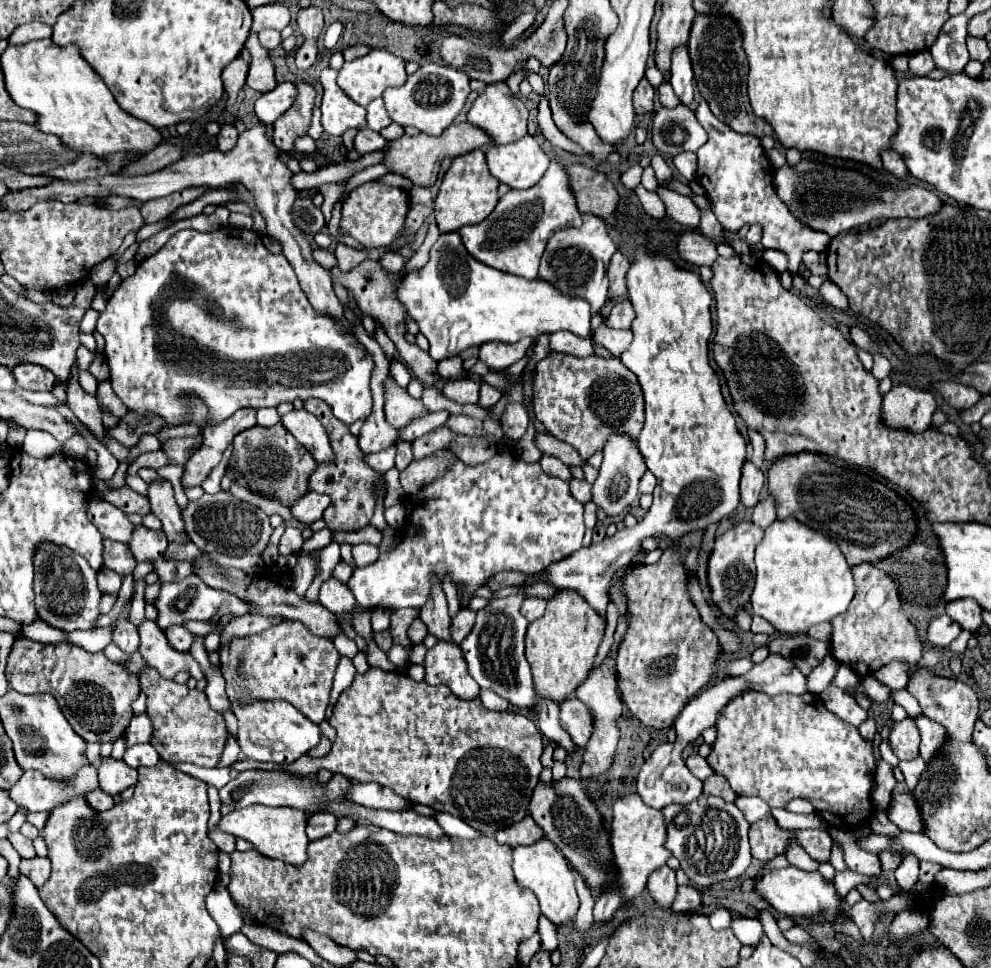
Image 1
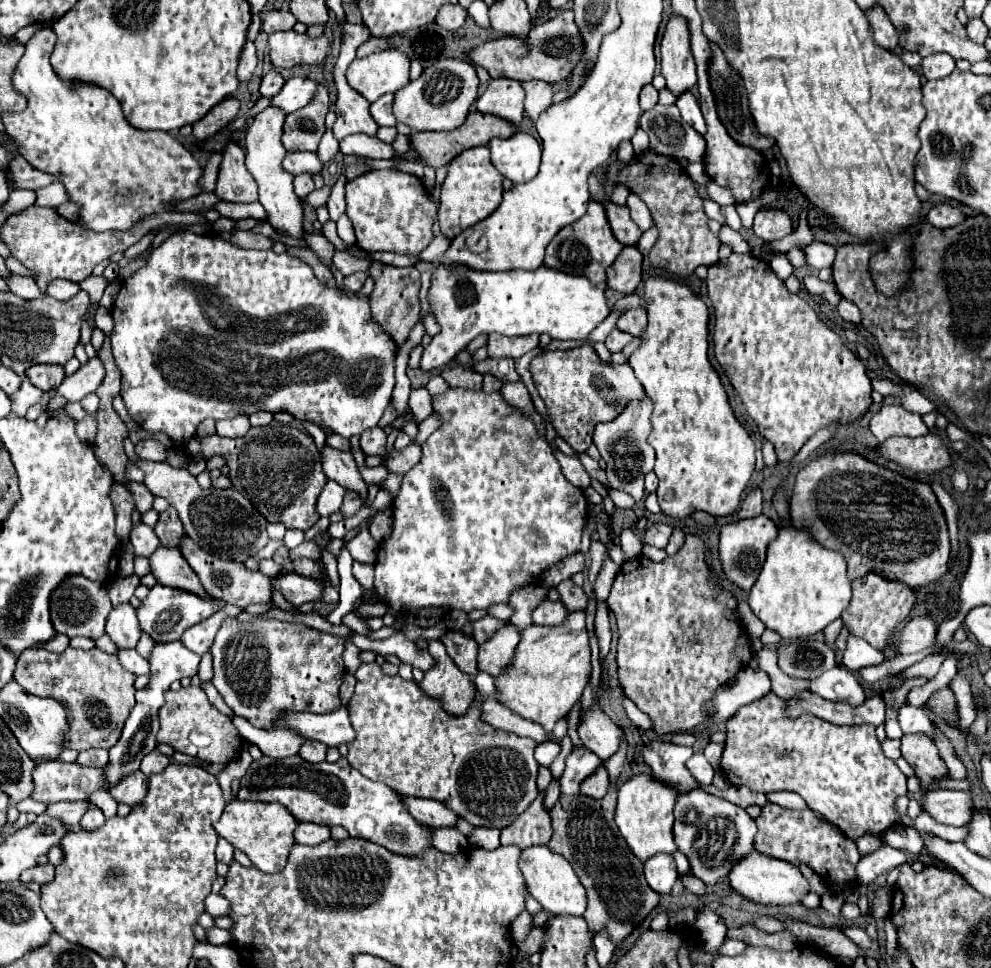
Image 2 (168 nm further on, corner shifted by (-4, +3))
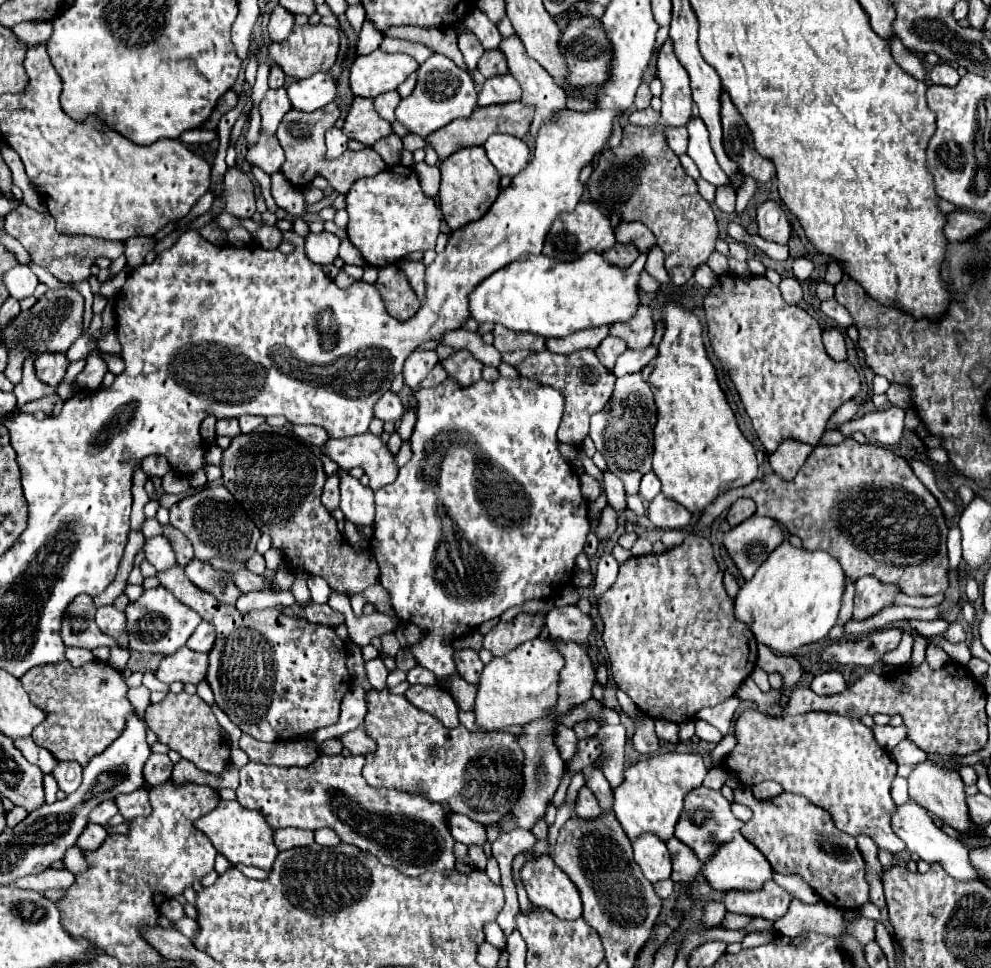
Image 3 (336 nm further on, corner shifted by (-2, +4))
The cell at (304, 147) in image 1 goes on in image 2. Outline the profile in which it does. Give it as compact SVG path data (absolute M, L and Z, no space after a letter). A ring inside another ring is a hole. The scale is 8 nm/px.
M327 130L321 138L317 154L319 154L321 162L323 162L323 164L327 164L329 160L333 160L333 158L337 156L337 152L339 152L339 142L337 142L337 138L333 136L333 132L331 132L331 130Z

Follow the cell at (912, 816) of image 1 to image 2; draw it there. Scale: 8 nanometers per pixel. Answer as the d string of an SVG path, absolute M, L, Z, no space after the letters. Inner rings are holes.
M933 790L923 798L923 812L949 826L965 826L971 820L971 808L973 800L969 792Z

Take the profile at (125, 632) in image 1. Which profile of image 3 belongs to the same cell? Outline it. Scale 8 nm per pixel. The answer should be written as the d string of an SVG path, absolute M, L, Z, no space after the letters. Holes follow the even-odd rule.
M99 607L95 613L95 621L105 635L115 637L119 645L127 649L125 647L125 615L121 611L117 611L115 607Z

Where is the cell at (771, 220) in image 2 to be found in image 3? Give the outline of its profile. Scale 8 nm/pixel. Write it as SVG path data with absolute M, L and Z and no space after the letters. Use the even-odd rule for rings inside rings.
M765 201L757 207L757 225L759 235L765 241L787 245L787 241L791 239L791 225L787 225L783 207L775 201Z

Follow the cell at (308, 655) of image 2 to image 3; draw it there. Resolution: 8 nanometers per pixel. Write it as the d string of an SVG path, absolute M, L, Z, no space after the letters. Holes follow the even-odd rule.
M173 567L169 575L157 577L181 603L197 611L201 619L215 625L217 639L209 653L207 683L215 695L215 703L243 733L259 741L291 741L339 721L339 705L343 695L351 689L351 675L345 665L347 645L337 637L333 627L285 617L277 609L253 609L249 613L241 613L235 605L223 605L209 593L197 591L197 587L185 579L183 567Z

